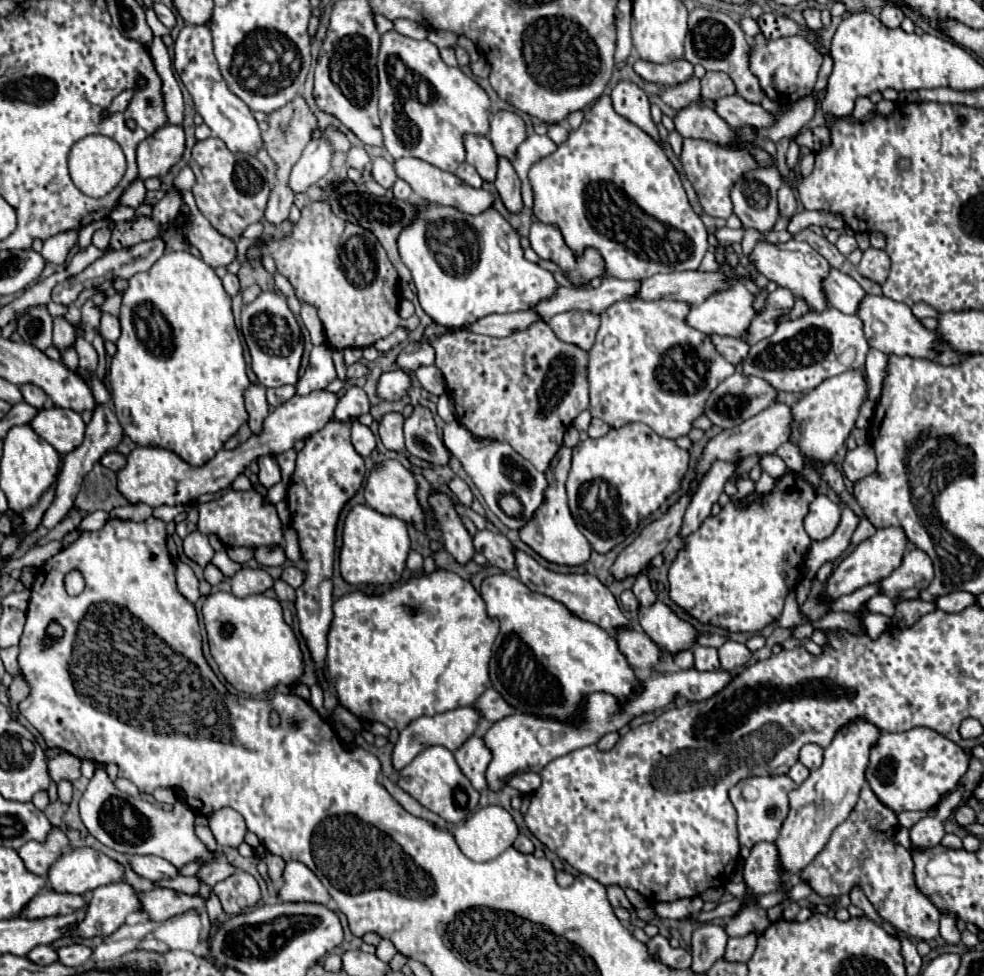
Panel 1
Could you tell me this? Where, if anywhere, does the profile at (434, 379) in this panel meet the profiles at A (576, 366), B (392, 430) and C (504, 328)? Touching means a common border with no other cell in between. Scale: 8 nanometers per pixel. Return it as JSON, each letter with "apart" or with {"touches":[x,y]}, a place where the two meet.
{"A":{"touches":[442,376]},"B":"apart","C":"apart"}

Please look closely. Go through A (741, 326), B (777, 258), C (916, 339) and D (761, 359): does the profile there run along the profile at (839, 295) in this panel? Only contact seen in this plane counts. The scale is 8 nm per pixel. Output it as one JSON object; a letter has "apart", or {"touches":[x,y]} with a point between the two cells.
{"A":"apart","B":{"touches":[823,288]},"C":{"touches":[859,303]},"D":{"touches":[842,311]}}

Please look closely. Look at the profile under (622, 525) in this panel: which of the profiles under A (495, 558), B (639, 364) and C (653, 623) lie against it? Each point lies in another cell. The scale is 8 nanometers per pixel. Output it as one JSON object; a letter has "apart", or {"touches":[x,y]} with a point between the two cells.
{"A":"apart","B":{"touches":[648,426]},"C":"apart"}

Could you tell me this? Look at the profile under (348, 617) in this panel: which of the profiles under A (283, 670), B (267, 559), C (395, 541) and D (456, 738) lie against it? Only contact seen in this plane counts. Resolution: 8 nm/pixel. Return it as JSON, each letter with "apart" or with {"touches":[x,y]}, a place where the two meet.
{"A":"apart","B":"apart","C":{"touches":[394,584]},"D":{"touches":[433,714]}}

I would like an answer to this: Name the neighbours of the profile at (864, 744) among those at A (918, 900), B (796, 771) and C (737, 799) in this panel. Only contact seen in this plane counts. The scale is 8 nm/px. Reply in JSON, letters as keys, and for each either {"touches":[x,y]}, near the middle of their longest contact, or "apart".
{"A":{"touches":[835,828]},"B":{"touches":[805,780]},"C":{"touches":[788,812]}}

